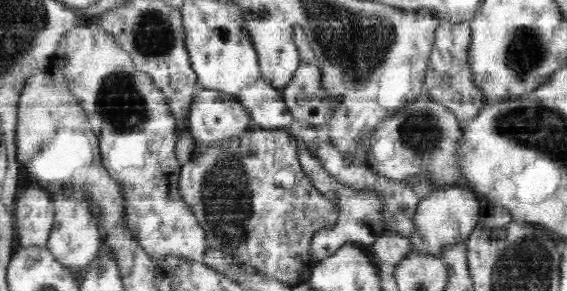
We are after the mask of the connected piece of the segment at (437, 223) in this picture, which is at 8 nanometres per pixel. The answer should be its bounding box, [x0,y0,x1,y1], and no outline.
[409,184,481,257]

